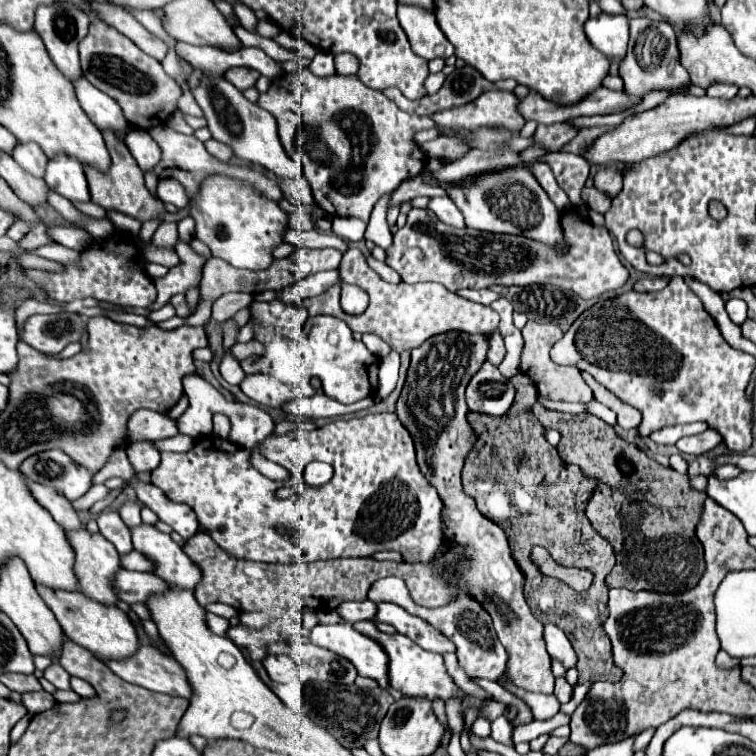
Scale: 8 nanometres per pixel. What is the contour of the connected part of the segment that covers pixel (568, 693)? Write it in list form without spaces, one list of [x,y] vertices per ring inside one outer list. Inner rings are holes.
[[[556,678],[556,688],[554,688],[554,694],[556,694],[556,698],[560,700],[560,704],[566,704],[566,702],[570,702],[570,698],[572,698],[572,686],[566,682],[566,678]]]

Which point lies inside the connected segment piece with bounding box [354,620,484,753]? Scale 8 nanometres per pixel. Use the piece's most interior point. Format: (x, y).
(415, 672)

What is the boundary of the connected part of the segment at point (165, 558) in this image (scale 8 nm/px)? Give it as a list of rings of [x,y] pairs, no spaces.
[[[150,524],[134,526],[130,532],[134,548],[156,562],[156,574],[162,580],[172,582],[180,588],[196,588],[200,582],[200,570],[182,552],[182,546],[170,538],[170,534],[162,534]]]

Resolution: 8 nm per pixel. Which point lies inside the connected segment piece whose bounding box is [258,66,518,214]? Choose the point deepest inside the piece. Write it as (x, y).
(355, 138)

